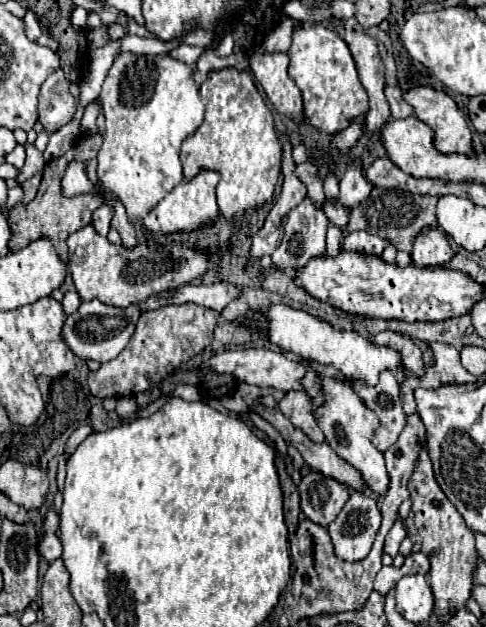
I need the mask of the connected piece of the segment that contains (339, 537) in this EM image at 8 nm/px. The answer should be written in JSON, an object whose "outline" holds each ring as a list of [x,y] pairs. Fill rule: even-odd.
{"outline":[[[353,491],[335,521],[327,525],[335,555],[343,561],[361,561],[371,551],[381,525],[381,511],[369,493]]]}

